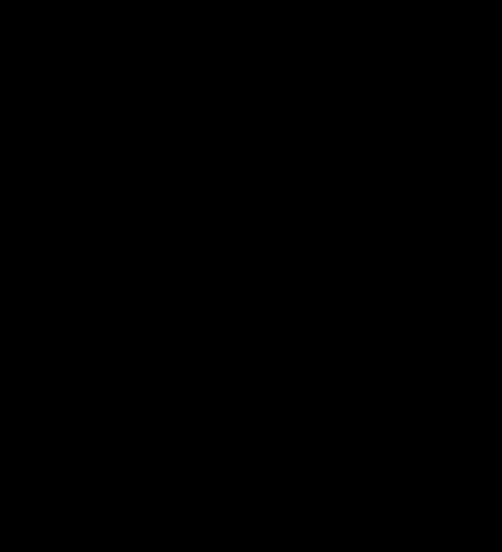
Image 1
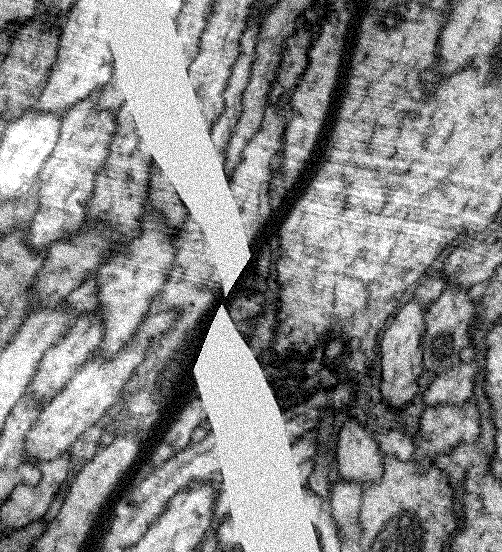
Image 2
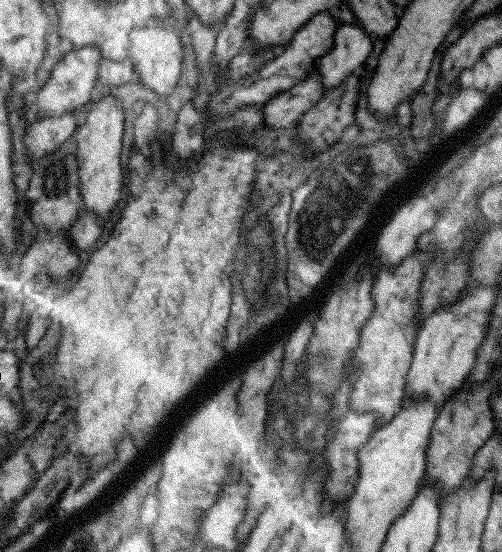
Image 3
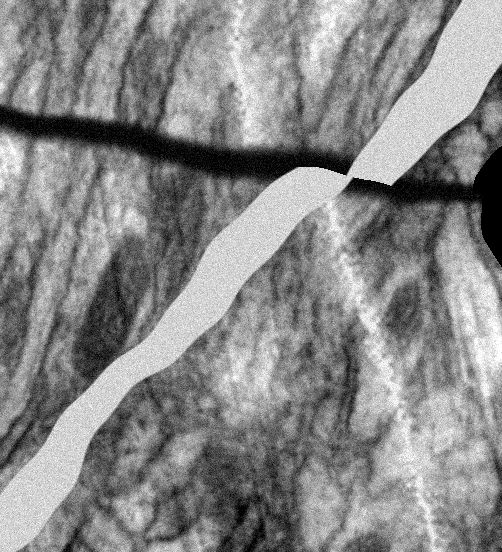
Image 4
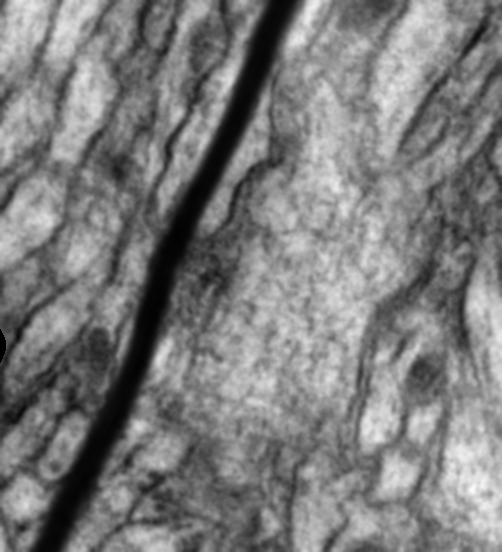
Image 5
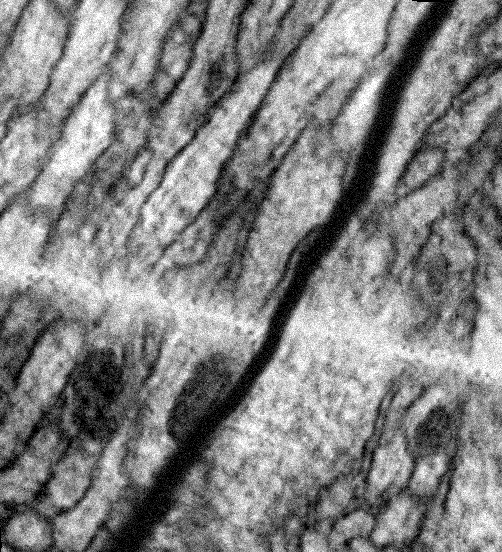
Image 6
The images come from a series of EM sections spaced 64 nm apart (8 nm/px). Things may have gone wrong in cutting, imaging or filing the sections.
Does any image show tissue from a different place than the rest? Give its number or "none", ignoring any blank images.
none

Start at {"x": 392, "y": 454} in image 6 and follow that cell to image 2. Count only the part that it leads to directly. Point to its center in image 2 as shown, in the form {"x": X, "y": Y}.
{"x": 403, "y": 345}

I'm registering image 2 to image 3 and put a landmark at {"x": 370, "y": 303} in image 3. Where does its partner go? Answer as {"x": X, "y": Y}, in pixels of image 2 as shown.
{"x": 75, "y": 221}

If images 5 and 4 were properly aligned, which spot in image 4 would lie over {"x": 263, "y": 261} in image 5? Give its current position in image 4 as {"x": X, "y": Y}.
{"x": 213, "y": 204}

